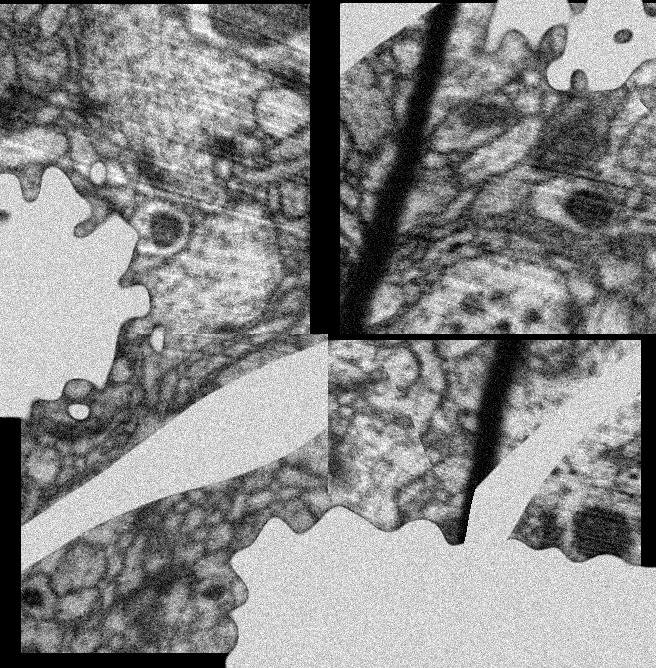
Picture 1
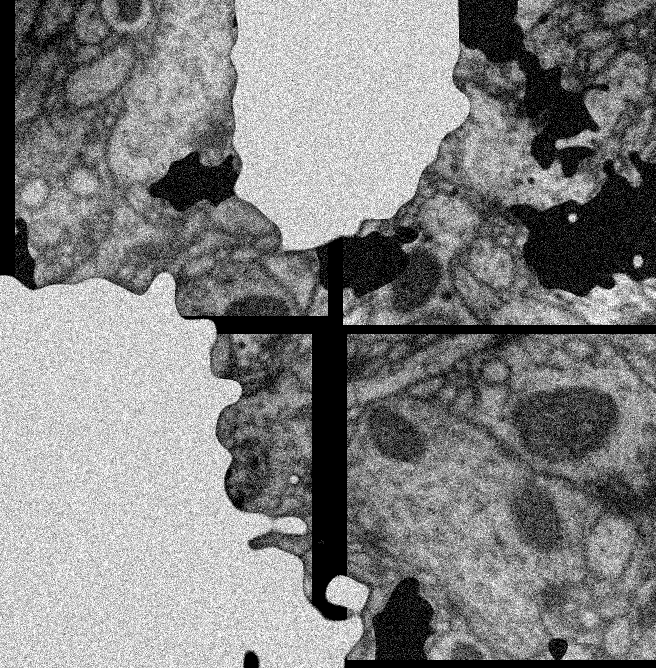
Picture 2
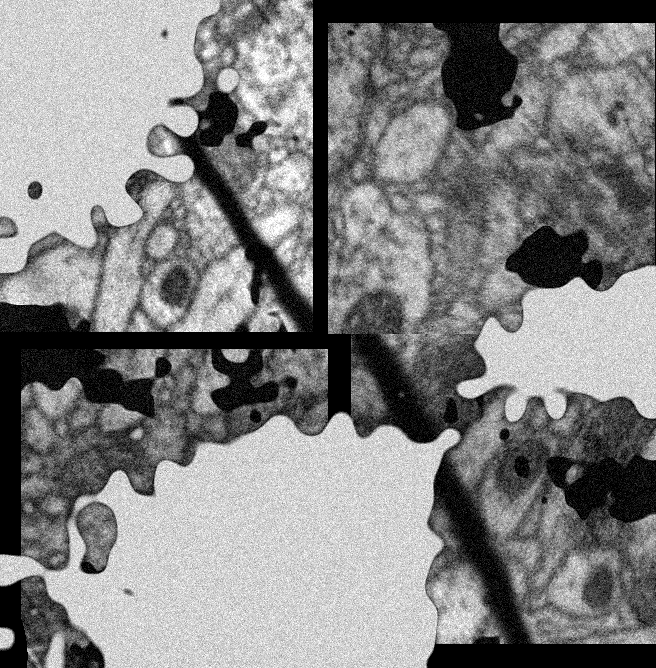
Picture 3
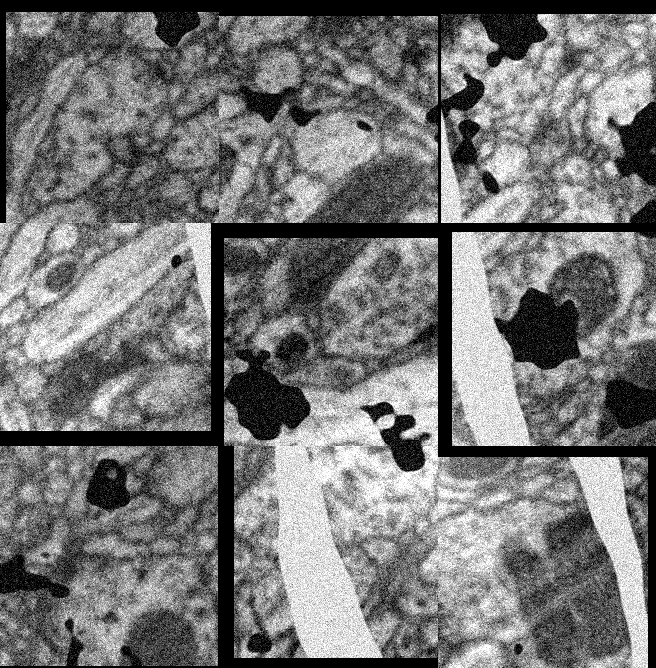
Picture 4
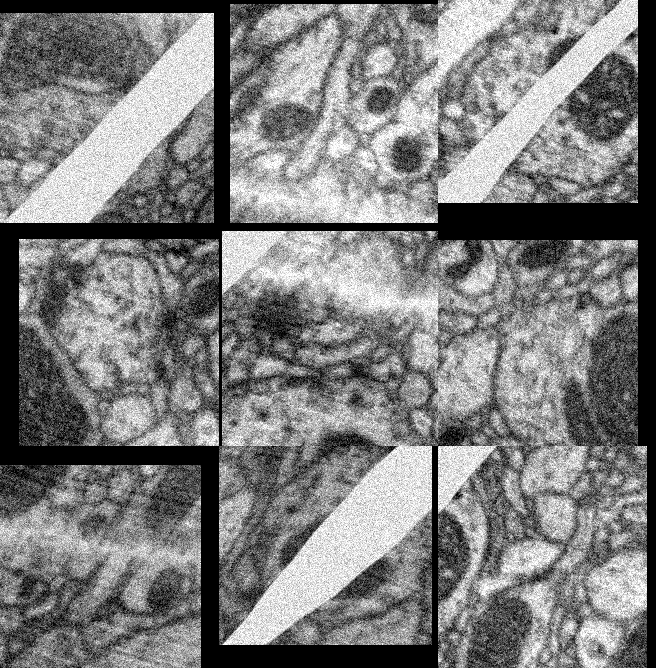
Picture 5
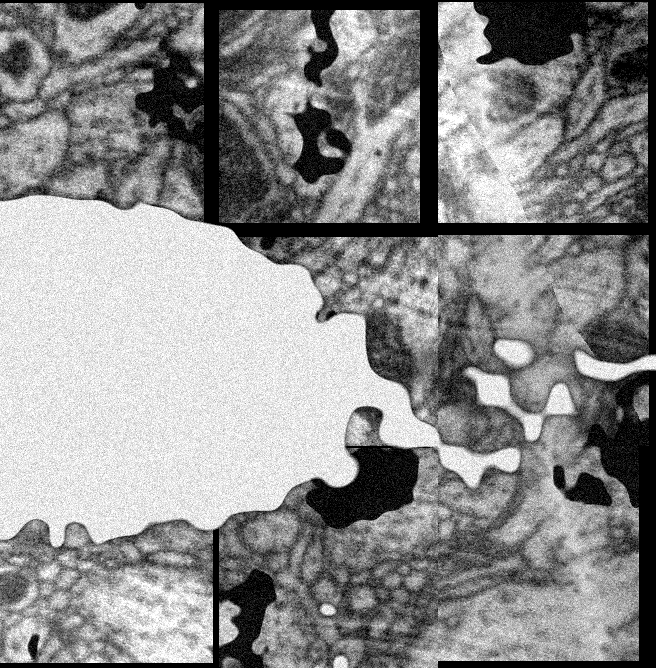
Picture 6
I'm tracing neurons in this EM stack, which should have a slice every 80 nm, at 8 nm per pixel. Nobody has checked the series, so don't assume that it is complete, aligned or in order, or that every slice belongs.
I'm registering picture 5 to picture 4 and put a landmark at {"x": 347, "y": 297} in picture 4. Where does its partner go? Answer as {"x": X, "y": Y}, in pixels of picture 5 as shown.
{"x": 193, "y": 535}

